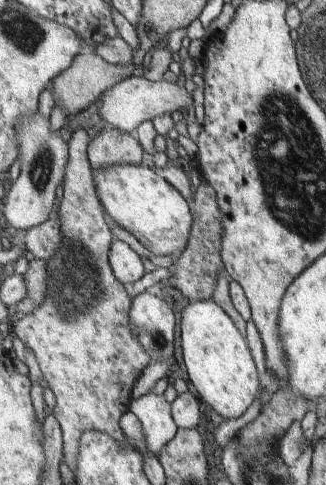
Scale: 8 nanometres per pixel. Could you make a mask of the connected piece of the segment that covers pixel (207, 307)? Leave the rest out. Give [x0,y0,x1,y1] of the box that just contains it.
[180,299,257,419]

